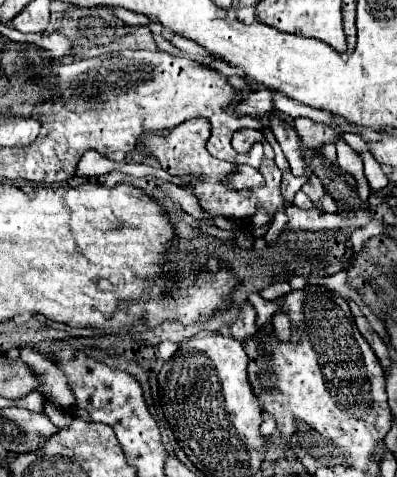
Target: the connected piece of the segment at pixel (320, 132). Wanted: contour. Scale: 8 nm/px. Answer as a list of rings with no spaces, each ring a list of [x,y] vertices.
[[[293,118],[293,126],[295,126],[297,134],[301,136],[303,146],[305,148],[313,148],[315,154],[319,154],[317,152],[319,144],[323,144],[323,142],[335,142],[335,138],[337,138],[335,130],[331,130],[325,124],[313,122],[309,118]]]

